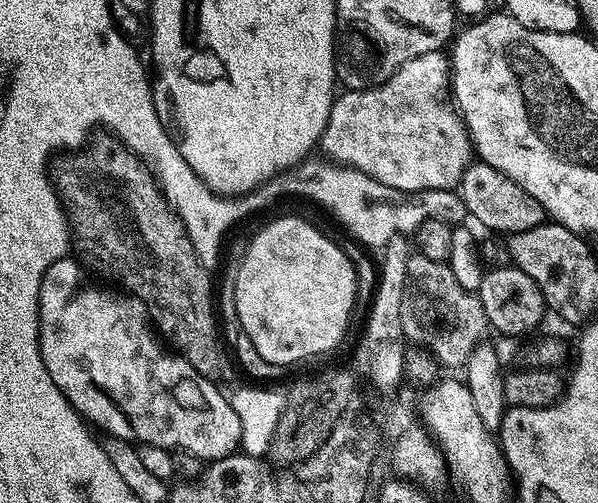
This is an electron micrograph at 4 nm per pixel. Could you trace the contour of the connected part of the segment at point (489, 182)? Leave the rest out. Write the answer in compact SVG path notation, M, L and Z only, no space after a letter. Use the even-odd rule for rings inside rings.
M472 163L458 179L458 198L461 206L480 225L496 235L521 233L545 220L544 208L522 187L518 187L505 173L483 163Z

